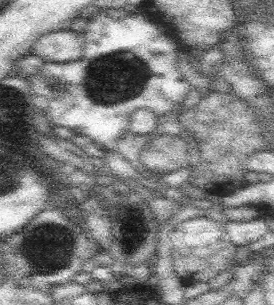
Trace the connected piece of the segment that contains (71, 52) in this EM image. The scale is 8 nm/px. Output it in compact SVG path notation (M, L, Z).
M70 29L43 34L33 45L33 54L41 56L44 62L50 63L71 62L83 55L85 42L77 32Z

